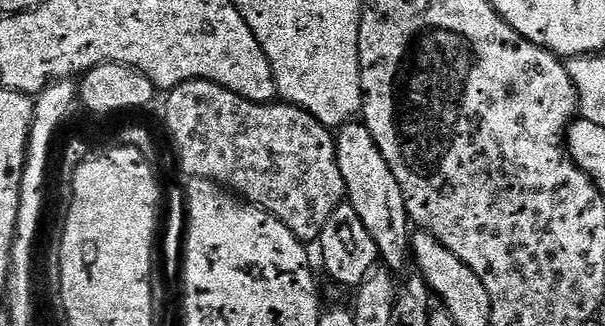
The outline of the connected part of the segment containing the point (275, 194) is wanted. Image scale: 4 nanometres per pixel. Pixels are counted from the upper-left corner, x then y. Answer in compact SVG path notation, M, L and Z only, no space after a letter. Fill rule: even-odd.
M201 78L182 82L177 88L171 89L167 96L168 101L164 104L164 116L168 119L168 132L172 135L173 142L176 143L176 156L180 159L181 166L189 172L187 174L189 177L212 180L215 184L219 184L231 190L235 195L247 200L248 203L257 205L266 212L271 212L302 242L309 242L308 240L315 241L319 237L320 231L324 229L326 222L330 218L330 214L334 214L334 210L346 196L342 172L339 170L338 158L336 157L336 136L332 132L331 134L328 133L329 125L325 121L319 120L317 116L312 116L306 109L299 108L291 102L257 104L253 100L247 100L245 96L231 92L223 84L216 84L212 80Z

